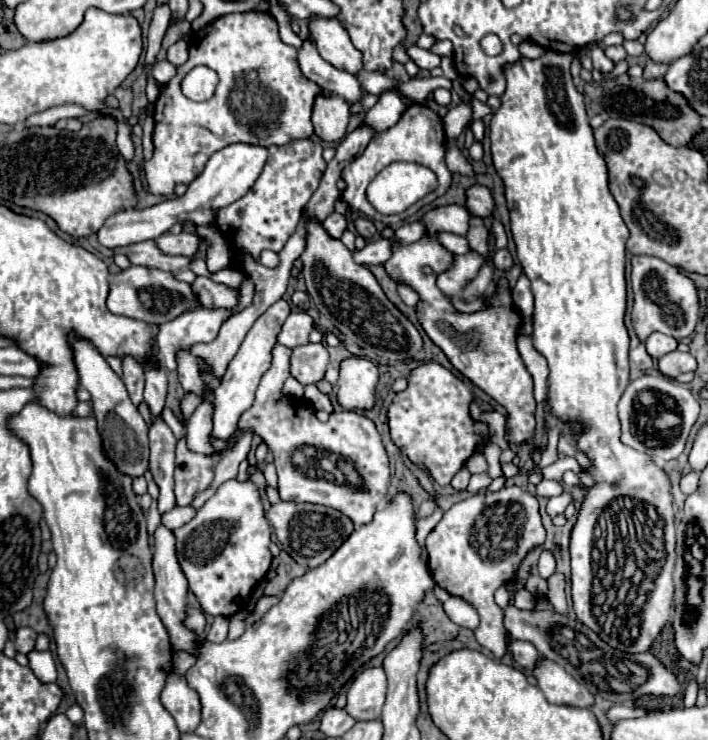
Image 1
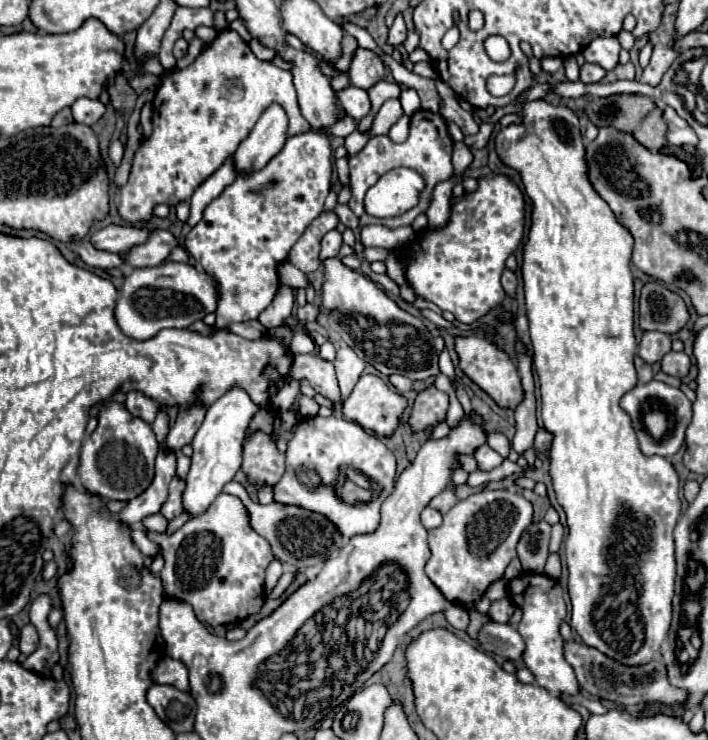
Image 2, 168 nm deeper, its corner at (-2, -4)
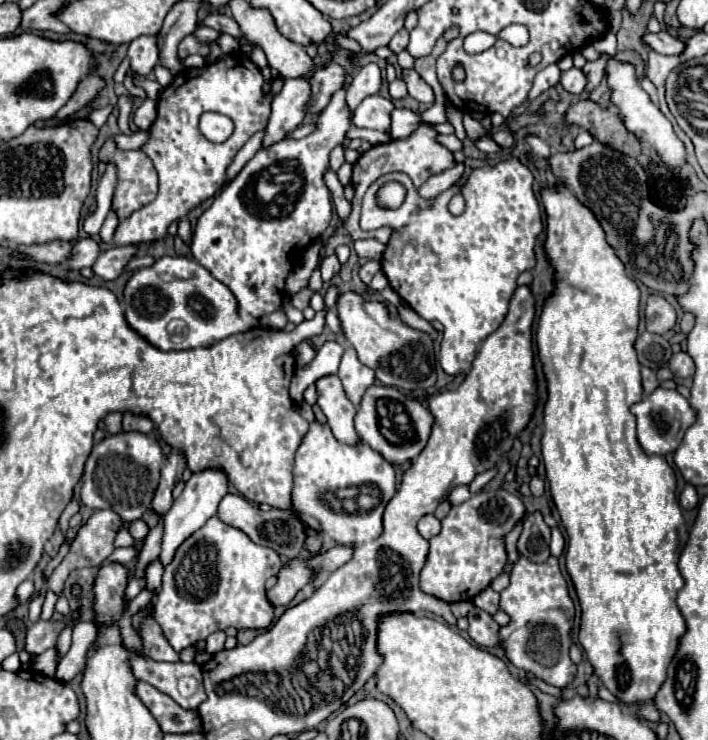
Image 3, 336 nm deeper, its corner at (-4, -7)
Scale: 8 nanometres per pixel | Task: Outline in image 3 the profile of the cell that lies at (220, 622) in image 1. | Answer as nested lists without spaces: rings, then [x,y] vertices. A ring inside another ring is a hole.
[[[215,632],[207,638],[207,644],[205,644],[205,650],[209,654],[215,654],[215,652],[221,652],[223,650],[223,642],[225,642],[225,634],[223,632]]]

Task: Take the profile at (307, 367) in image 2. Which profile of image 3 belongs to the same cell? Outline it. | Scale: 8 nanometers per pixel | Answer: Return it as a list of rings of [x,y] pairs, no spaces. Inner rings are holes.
[[[337,376],[319,378],[317,392],[319,392],[317,406],[327,416],[327,424],[331,426],[333,436],[341,444],[357,446],[361,442],[355,428],[353,428],[353,418],[355,418],[357,408],[345,396],[345,392],[341,388],[341,380],[337,380]]]

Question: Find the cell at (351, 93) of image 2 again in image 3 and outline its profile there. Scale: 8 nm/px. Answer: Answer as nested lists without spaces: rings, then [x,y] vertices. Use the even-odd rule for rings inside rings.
[[[373,94],[357,106],[357,112],[353,116],[353,124],[359,128],[373,128],[377,132],[389,132],[391,110],[393,110],[391,100],[379,96],[379,94]]]

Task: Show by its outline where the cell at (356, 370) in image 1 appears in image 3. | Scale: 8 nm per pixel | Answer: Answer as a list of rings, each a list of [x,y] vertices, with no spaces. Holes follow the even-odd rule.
[[[375,384],[365,392],[357,408],[355,430],[359,438],[377,454],[381,454],[389,464],[405,464],[417,458],[425,448],[433,422],[433,414],[423,404],[405,398],[405,394],[397,388]]]

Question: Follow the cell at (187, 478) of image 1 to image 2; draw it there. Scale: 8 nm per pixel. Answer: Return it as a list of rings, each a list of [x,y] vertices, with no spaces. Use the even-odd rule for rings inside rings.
[[[175,475],[171,485],[169,485],[169,497],[167,497],[167,501],[165,501],[163,509],[161,509],[161,515],[165,515],[167,519],[175,519],[177,515],[181,515],[185,511],[183,491],[185,491],[185,479]]]

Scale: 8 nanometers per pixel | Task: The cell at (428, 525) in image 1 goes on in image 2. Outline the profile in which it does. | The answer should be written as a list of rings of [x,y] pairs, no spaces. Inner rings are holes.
[[[445,489],[445,491],[443,491],[443,493],[439,493],[437,497],[433,497],[429,505],[431,505],[433,509],[437,509],[439,513],[447,513],[455,503],[457,503],[455,493],[453,493],[451,489]]]

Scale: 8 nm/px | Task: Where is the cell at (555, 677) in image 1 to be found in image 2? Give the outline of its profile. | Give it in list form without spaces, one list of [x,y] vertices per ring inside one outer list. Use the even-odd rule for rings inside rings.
[[[523,573],[509,583],[509,597],[523,609],[523,619],[519,623],[519,633],[527,645],[523,661],[535,675],[537,685],[553,695],[577,695],[579,683],[571,665],[563,659],[563,639],[559,635],[559,625],[567,615],[561,585],[543,573]]]

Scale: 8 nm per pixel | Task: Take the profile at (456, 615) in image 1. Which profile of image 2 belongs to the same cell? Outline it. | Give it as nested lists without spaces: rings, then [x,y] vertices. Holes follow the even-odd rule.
[[[453,603],[449,609],[445,609],[445,617],[455,629],[467,629],[467,625],[469,625],[469,613],[463,607],[459,607],[457,603]]]

